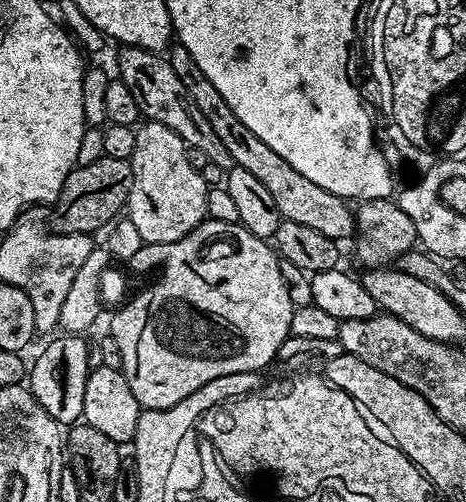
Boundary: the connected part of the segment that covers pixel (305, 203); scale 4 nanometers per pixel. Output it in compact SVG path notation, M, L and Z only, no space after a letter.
M174 43L170 47L167 59L181 82L183 82L183 86L188 90L191 99L201 110L201 114L207 118L211 128L221 139L223 146L229 151L236 167L247 170L249 174L256 175L264 183L265 190L268 190L269 194L272 195L273 202L276 203L282 219L300 223L301 226L312 227L336 242L343 242L345 238L352 239L356 235L355 215L348 201L342 196L337 196L331 191L325 190L324 187L317 186L305 175L293 170L293 166L290 166L289 162L285 162L285 158L282 158L272 147L262 142L261 138L257 138L237 118L237 114L230 110L229 104L225 102L217 88L202 73L201 68L193 60L193 56L185 50L183 44Z

